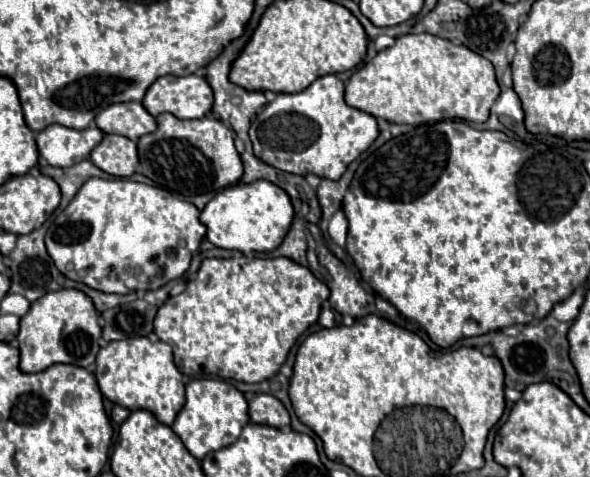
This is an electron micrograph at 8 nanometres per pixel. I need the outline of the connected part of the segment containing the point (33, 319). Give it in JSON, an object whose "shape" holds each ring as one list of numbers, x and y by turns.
{"shape":[[62,288,44,294,40,300,32,302,28,314,20,318,20,368,22,372,40,372,52,364,76,364,94,370,96,354,100,350,102,326,98,322,98,312,88,294]]}

